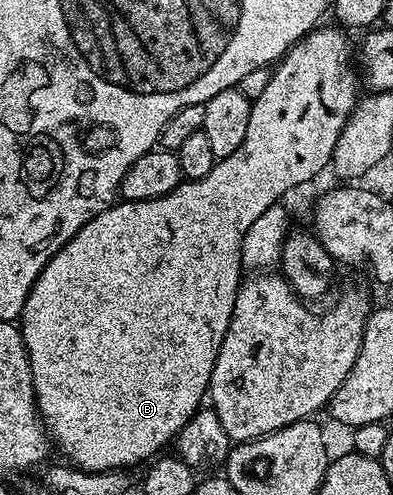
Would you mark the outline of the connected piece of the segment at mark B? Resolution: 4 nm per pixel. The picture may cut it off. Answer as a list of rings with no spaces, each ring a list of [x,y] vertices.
[[[319,26],[294,44],[271,70],[271,79],[264,88],[264,93],[251,102],[251,119],[248,121],[247,133],[240,147],[231,156],[217,160],[208,173],[208,177],[187,179],[178,184],[172,193],[164,197],[156,197],[152,201],[115,202],[113,207],[104,209],[88,225],[76,233],[44,265],[40,277],[32,285],[28,297],[24,301],[24,309],[20,316],[22,340],[26,342],[26,352],[30,358],[34,396],[38,402],[38,414],[42,416],[42,426],[52,440],[53,446],[62,450],[67,464],[80,471],[117,471],[131,469],[137,463],[145,464],[153,460],[163,449],[177,440],[178,435],[190,423],[190,419],[203,406],[210,389],[212,369],[216,365],[216,357],[220,353],[220,345],[228,333],[228,325],[232,321],[232,309],[238,296],[238,289],[244,279],[242,265],[242,235],[248,233],[252,221],[260,217],[269,207],[279,202],[281,195],[310,183],[322,170],[331,166],[336,149],[336,141],[340,141],[340,133],[354,112],[360,98],[360,79],[352,62],[352,47],[346,40],[347,32],[337,26]]]

